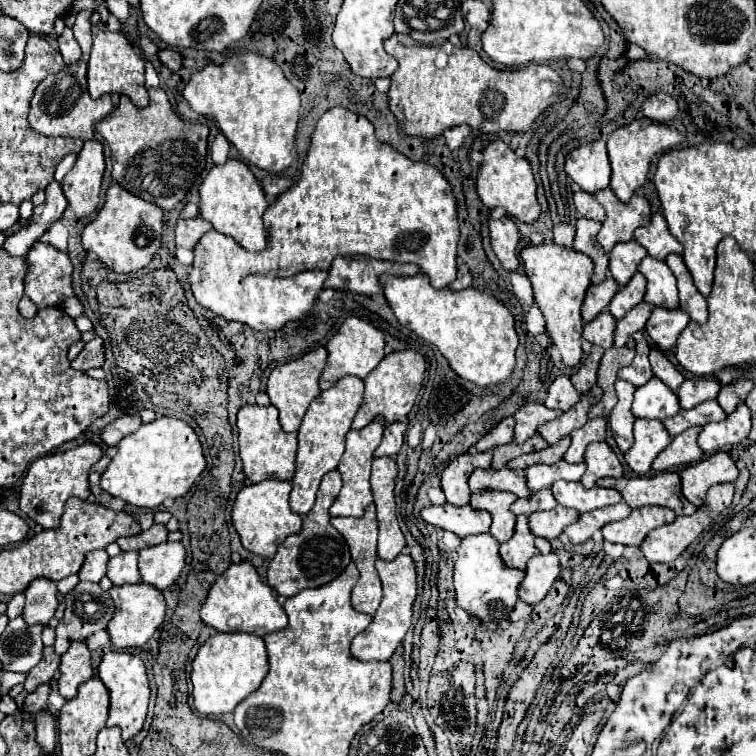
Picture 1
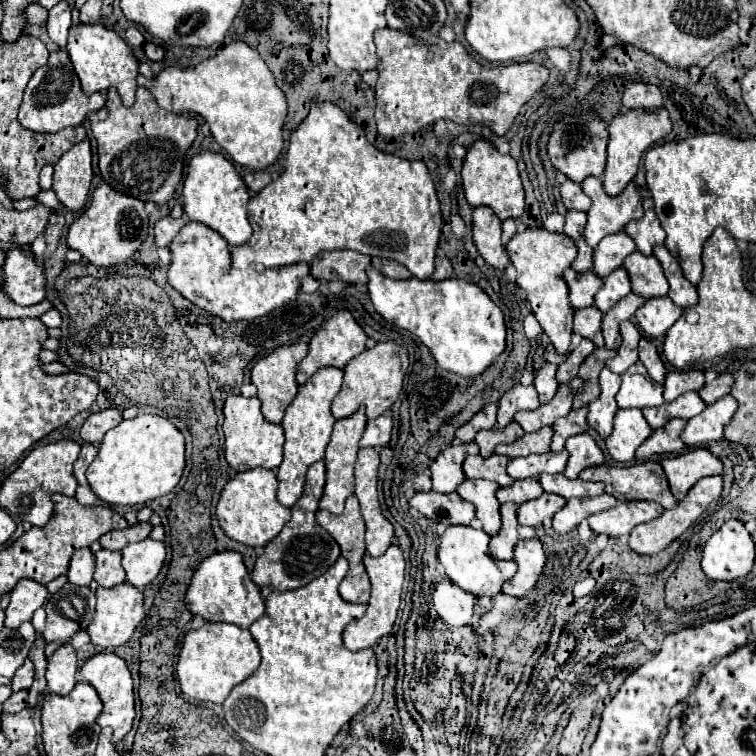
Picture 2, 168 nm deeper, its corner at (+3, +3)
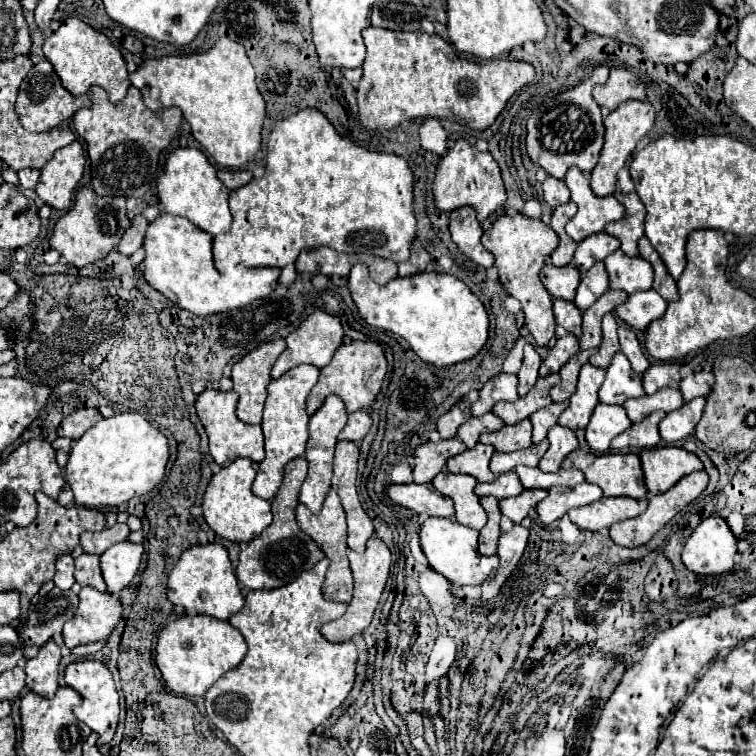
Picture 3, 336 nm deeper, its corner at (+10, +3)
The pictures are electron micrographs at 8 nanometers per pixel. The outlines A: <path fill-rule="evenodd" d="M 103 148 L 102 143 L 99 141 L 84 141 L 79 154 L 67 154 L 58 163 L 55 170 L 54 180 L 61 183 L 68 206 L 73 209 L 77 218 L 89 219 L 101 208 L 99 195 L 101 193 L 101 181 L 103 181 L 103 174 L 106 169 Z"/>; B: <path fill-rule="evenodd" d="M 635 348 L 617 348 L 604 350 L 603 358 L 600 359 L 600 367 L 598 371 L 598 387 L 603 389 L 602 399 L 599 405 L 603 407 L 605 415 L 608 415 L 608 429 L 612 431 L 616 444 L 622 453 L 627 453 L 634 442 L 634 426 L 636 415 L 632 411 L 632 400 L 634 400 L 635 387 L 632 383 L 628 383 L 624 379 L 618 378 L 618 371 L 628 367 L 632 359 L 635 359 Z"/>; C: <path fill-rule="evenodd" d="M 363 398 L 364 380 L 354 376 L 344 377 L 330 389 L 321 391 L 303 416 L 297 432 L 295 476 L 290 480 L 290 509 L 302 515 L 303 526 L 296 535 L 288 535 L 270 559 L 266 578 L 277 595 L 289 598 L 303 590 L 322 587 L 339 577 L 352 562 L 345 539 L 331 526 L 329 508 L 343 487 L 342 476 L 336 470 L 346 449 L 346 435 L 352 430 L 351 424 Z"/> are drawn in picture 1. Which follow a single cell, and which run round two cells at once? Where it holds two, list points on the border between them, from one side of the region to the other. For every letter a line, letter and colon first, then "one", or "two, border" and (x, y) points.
A: two, border (78, 154), (72, 167), (64, 175), (61, 182)
B: two, border (618, 378), (614, 381), (616, 401), (610, 410), (609, 416)
C: two, border (335, 470), (329, 470), (322, 477), (316, 491), (314, 504), (303, 517)

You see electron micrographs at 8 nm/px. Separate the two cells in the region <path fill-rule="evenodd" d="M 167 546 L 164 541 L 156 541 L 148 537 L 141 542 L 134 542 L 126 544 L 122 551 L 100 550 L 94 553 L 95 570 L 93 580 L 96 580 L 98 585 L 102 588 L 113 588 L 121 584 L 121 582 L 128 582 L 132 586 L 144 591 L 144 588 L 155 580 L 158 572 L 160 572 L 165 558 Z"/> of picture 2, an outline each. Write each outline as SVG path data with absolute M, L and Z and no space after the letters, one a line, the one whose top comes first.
M150 537L141 542L126 544L120 551L125 582L144 591L160 572L167 557L166 549L164 541L156 541Z
M100 550L94 553L95 570L93 580L102 588L113 588L125 582L120 551Z

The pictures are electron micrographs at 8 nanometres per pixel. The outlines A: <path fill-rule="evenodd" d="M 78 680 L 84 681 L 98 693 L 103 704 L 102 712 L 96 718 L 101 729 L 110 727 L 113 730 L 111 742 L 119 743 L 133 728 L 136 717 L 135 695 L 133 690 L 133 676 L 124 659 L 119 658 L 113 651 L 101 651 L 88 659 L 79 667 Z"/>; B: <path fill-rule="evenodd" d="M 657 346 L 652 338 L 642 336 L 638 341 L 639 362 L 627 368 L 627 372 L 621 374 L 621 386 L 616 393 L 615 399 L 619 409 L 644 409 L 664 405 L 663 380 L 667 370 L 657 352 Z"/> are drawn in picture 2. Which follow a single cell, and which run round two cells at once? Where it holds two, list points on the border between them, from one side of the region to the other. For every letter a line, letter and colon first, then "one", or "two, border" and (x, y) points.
A: one
B: two, border (639, 362), (645, 367), (645, 370), (652, 379), (662, 383)

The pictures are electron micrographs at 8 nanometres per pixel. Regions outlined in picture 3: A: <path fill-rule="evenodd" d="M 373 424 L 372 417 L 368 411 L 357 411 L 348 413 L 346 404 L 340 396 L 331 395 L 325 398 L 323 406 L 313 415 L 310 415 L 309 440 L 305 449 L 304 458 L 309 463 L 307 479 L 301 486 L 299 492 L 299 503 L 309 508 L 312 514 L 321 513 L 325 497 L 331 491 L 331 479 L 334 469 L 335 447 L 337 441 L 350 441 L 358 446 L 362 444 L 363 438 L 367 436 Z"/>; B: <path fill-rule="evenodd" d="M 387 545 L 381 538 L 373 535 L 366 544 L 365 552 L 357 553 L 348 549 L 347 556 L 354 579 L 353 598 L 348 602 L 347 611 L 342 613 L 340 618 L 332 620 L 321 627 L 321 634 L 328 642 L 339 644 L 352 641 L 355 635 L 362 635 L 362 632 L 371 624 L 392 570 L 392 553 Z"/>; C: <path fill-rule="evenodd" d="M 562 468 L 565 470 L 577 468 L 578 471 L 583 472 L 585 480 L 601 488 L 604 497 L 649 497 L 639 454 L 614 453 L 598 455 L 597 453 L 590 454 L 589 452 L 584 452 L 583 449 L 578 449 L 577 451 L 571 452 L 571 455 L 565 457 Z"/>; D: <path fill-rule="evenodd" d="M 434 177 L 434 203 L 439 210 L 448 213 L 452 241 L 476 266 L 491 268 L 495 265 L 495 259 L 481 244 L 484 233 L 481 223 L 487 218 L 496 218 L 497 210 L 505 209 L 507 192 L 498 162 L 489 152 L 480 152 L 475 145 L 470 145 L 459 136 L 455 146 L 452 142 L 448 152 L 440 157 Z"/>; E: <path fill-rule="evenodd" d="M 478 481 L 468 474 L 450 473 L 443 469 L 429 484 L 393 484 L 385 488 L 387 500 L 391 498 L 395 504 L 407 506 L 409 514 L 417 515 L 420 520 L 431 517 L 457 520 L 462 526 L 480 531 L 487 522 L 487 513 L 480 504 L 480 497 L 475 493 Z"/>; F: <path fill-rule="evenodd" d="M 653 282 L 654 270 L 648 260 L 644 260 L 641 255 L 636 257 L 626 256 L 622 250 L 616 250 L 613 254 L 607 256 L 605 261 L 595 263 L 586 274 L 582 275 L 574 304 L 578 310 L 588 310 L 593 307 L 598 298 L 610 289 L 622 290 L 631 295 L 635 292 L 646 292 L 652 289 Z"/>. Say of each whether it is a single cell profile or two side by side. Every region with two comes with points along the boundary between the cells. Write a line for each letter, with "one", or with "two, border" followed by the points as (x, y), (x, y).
A: two, border (350, 413), (338, 434), (338, 440)
B: one
C: one
D: two, border (448, 213), (452, 209), (468, 205), (476, 211), (476, 217), (480, 223)
E: two, border (432, 482), (432, 485), (438, 491), (446, 495), (453, 502), (454, 518)
F: two, border (604, 261), (604, 268), (608, 273), (610, 288)

